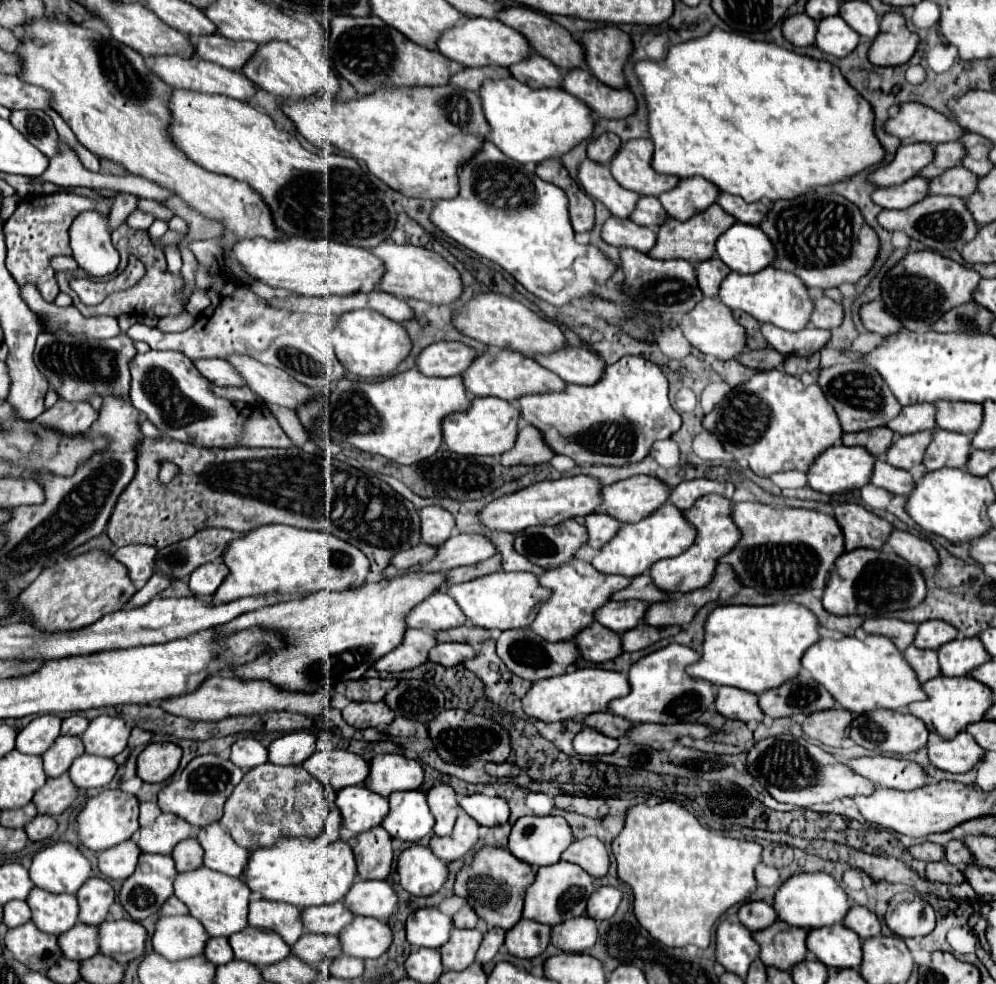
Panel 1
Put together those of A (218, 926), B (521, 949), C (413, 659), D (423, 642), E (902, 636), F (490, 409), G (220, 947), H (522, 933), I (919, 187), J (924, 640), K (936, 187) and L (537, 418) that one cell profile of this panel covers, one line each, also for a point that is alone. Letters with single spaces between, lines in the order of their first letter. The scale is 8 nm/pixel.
A
B H
C D
E
F
G
I
J
K
L

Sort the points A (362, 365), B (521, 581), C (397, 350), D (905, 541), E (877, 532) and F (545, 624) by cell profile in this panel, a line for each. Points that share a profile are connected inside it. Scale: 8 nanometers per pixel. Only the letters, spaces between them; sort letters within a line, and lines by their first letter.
A C
B
D
E
F

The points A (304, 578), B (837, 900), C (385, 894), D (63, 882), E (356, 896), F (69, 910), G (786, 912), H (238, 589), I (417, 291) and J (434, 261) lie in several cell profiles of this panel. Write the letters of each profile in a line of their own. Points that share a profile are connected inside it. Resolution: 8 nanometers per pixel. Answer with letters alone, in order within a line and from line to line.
A H
B G
C E
D
F
I J

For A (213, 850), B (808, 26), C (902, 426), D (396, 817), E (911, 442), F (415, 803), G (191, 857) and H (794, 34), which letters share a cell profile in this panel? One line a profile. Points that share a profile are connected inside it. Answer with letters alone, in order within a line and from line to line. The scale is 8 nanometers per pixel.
A
B H
C
D F
E
G

